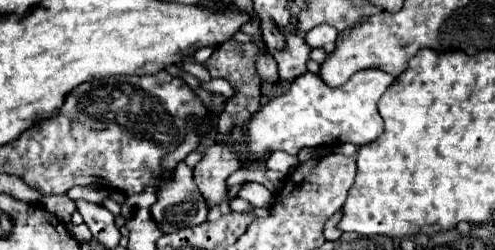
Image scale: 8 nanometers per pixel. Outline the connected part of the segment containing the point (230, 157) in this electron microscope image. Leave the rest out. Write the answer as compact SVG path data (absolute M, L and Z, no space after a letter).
M213 143L195 165L195 183L209 207L215 207L227 195L225 179L241 167L241 153L225 143Z

